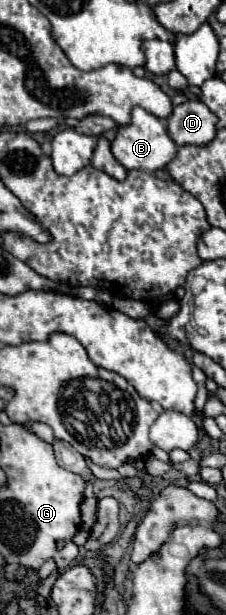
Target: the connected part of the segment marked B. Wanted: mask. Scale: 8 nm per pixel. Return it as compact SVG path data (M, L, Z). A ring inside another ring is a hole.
M134 107L130 123L116 129L116 137L112 141L112 153L128 171L140 169L140 171L152 173L156 169L162 169L166 163L174 159L176 143L168 137L166 125L162 119L154 117L152 113L146 113L142 107Z

